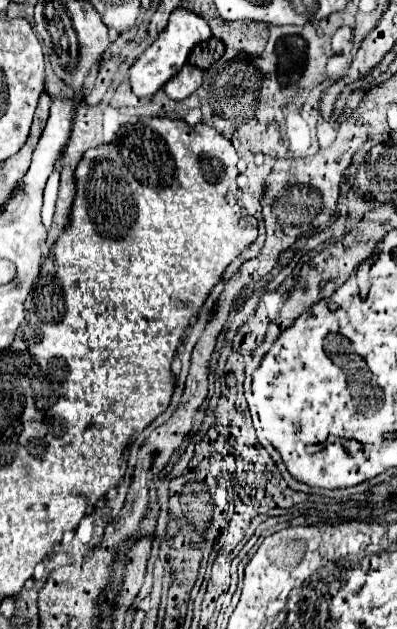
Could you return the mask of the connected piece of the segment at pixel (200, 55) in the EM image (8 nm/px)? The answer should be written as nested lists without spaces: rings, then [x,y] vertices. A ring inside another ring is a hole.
[[[211,38],[209,42],[205,44],[199,44],[197,48],[193,48],[193,52],[189,54],[189,64],[201,68],[201,70],[207,70],[213,62],[217,62],[221,56],[223,56],[223,42]]]

